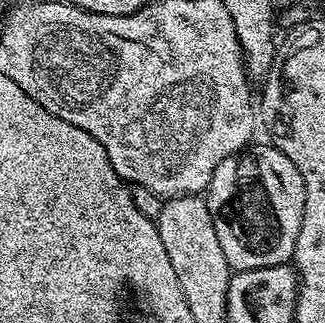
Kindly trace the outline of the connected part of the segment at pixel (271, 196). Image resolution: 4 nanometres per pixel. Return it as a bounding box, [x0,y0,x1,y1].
[206,145,306,271]

